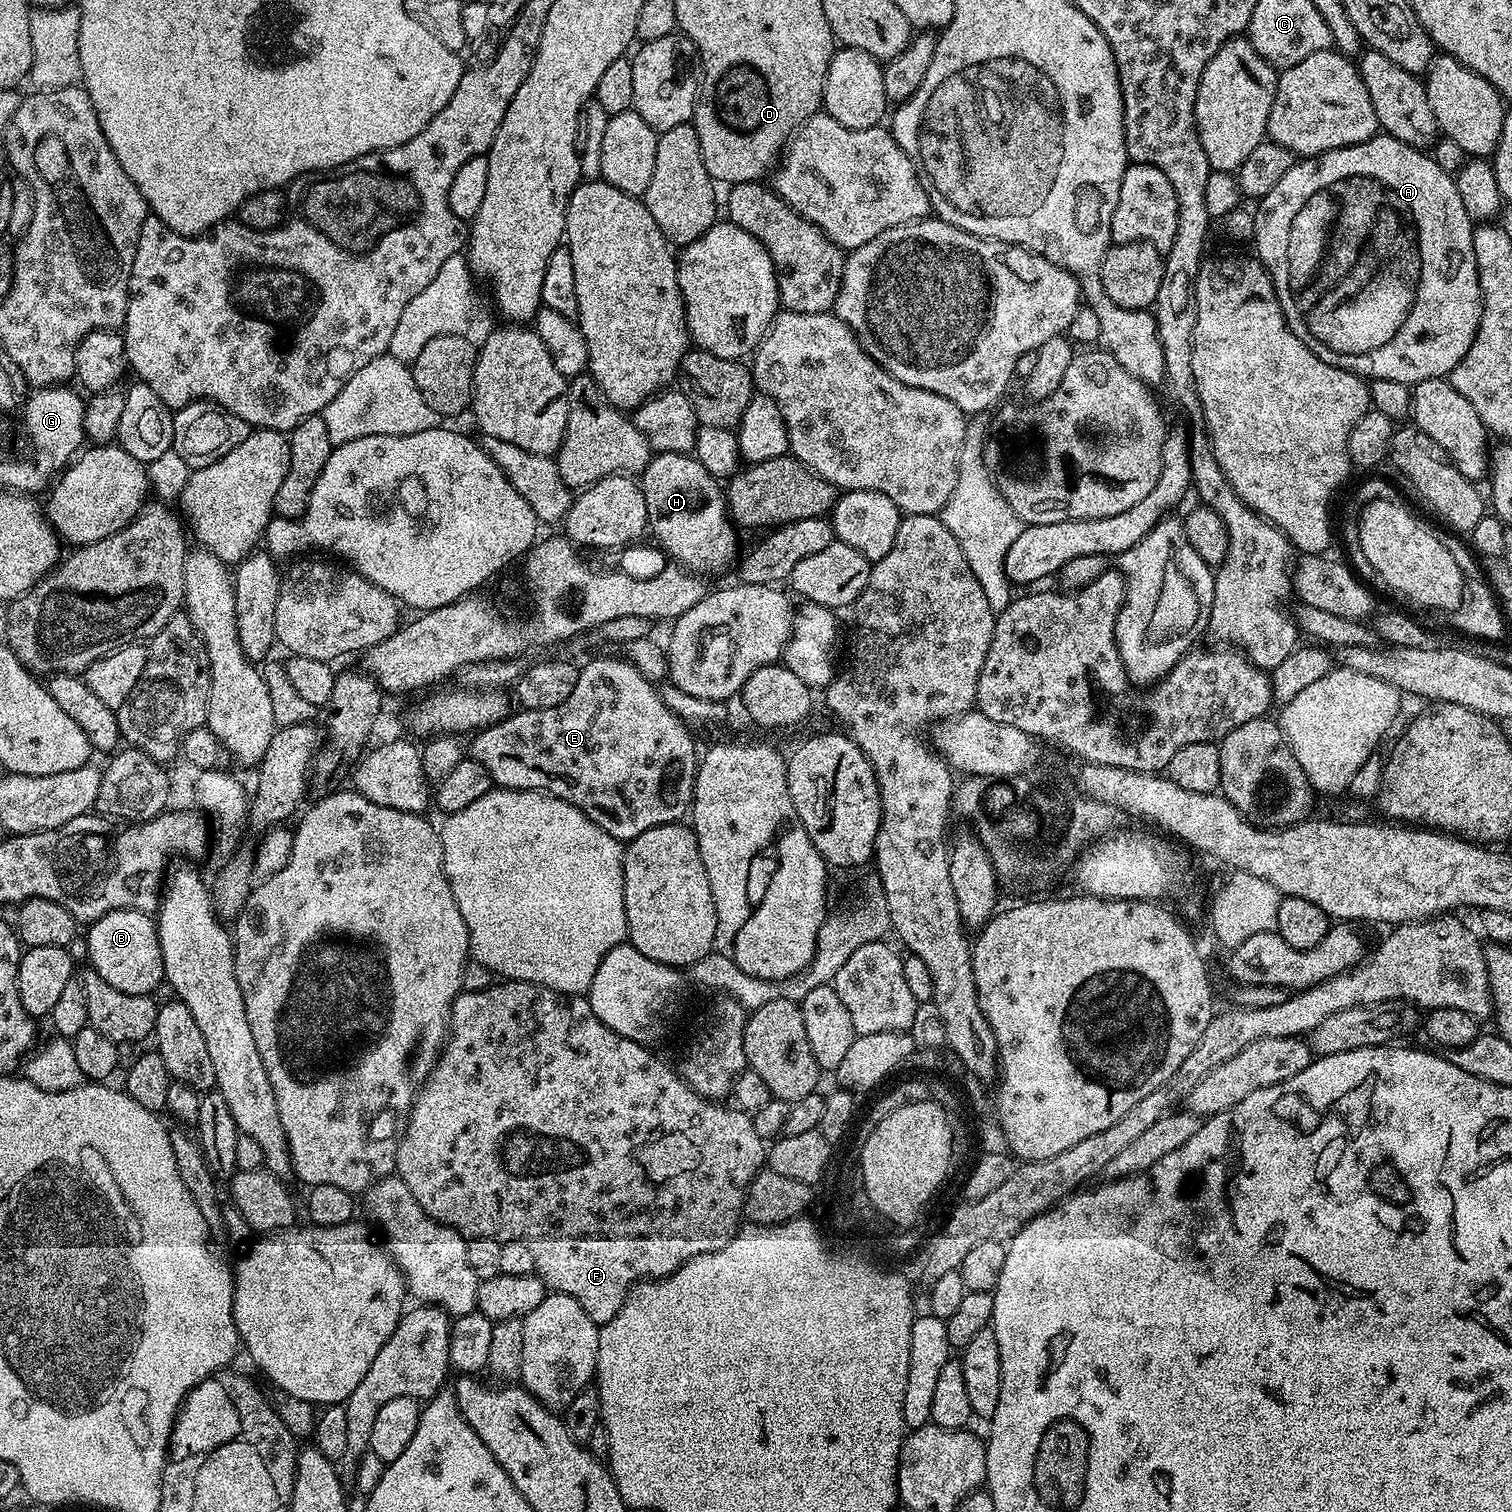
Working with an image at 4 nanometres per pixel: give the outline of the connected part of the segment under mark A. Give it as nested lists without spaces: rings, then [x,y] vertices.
[[[1377,134],[1361,144],[1349,144],[1324,152],[1321,156],[1301,159],[1293,168],[1286,170],[1286,174],[1282,174],[1278,186],[1274,186],[1270,194],[1260,199],[1257,208],[1260,209],[1254,212],[1255,255],[1272,279],[1280,309],[1288,319],[1290,330],[1309,350],[1318,354],[1322,362],[1344,368],[1347,372],[1355,372],[1361,378],[1390,378],[1409,386],[1421,384],[1424,380],[1447,377],[1454,366],[1462,362],[1466,350],[1470,350],[1474,342],[1480,321],[1480,287],[1472,245],[1474,221],[1462,206],[1453,173],[1442,170],[1442,166],[1438,166],[1438,162],[1434,162],[1427,151],[1410,146],[1393,136]]]

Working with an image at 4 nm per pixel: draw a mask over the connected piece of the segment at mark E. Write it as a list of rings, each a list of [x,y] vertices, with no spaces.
[[[600,656],[597,660],[592,660],[588,665],[580,668],[578,683],[574,686],[574,691],[570,693],[570,698],[562,702],[562,706],[550,706],[546,710],[530,710],[529,708],[516,710],[489,728],[479,729],[471,737],[473,740],[472,748],[470,744],[470,756],[471,759],[482,762],[482,766],[486,766],[486,774],[490,774],[493,785],[501,788],[517,788],[519,792],[546,792],[549,796],[556,796],[559,800],[570,802],[578,810],[582,810],[582,814],[586,814],[590,822],[602,826],[602,830],[606,830],[606,834],[610,834],[615,840],[627,842],[638,838],[638,834],[654,826],[674,824],[683,821],[689,815],[698,767],[698,751],[696,752],[696,744],[692,741],[690,731],[692,730],[689,725],[668,709],[665,702],[662,702],[659,687],[653,681],[647,680],[634,667],[631,660],[627,658],[619,660],[616,656]]]

